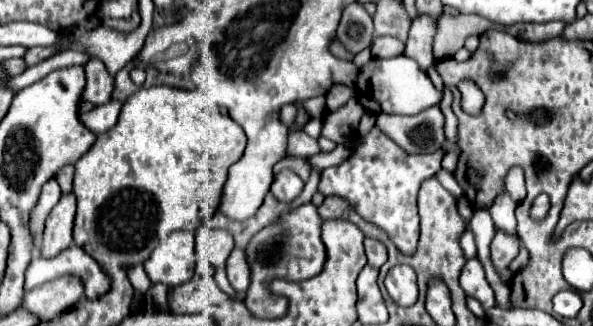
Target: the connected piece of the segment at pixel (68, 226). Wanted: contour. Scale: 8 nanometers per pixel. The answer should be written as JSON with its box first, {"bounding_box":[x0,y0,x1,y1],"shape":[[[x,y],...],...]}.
{"bounding_box":[40,192,76,258],"shape":[[[70,192],[68,196],[60,198],[60,202],[46,218],[44,238],[40,244],[42,258],[54,258],[54,254],[60,254],[64,252],[64,248],[72,246],[74,214],[76,214],[76,200],[74,200],[74,194]]]}

